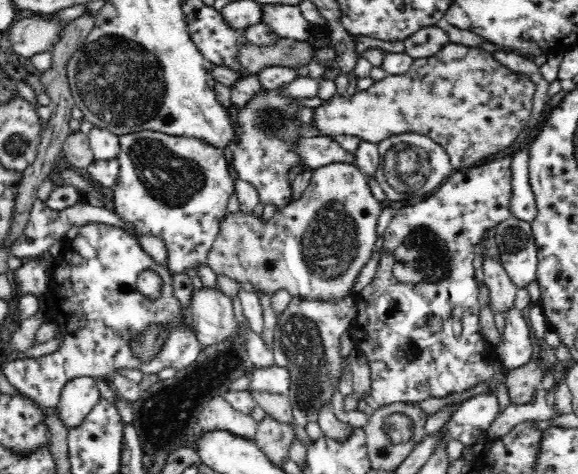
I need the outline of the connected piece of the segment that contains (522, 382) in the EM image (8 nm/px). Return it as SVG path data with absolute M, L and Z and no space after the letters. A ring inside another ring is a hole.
M533 360L518 368L508 370L504 380L510 405L527 405L534 400L535 385L539 385L545 373L552 370L541 368Z

